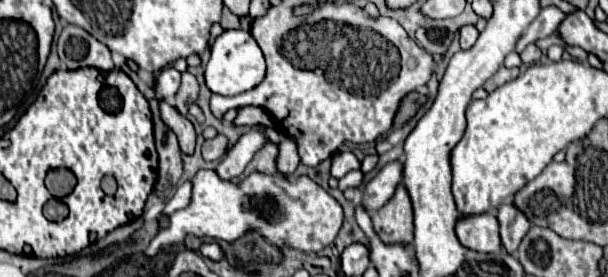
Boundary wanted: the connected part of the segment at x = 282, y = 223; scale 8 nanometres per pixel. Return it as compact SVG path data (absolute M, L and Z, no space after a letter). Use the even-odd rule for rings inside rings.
M198 170L192 178L190 204L170 216L170 226L154 236L144 254L156 256L164 246L184 244L188 234L234 242L248 230L256 230L278 248L320 252L334 242L342 220L342 206L308 176L290 180L286 176L252 172L240 184L234 184L232 180L222 180L216 170Z

